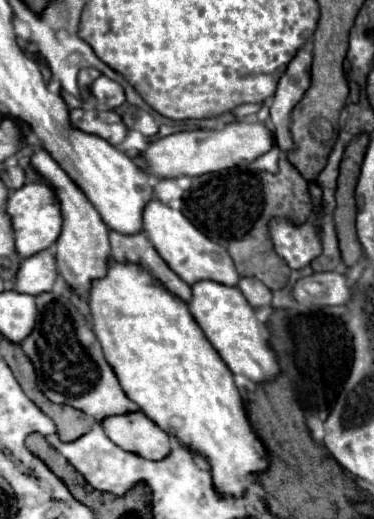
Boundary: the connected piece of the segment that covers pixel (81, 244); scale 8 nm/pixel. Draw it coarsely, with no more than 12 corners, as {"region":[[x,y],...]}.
{"region":[[31,146],[61,204],[59,274],[85,298],[107,274],[107,226],[67,172]]}

